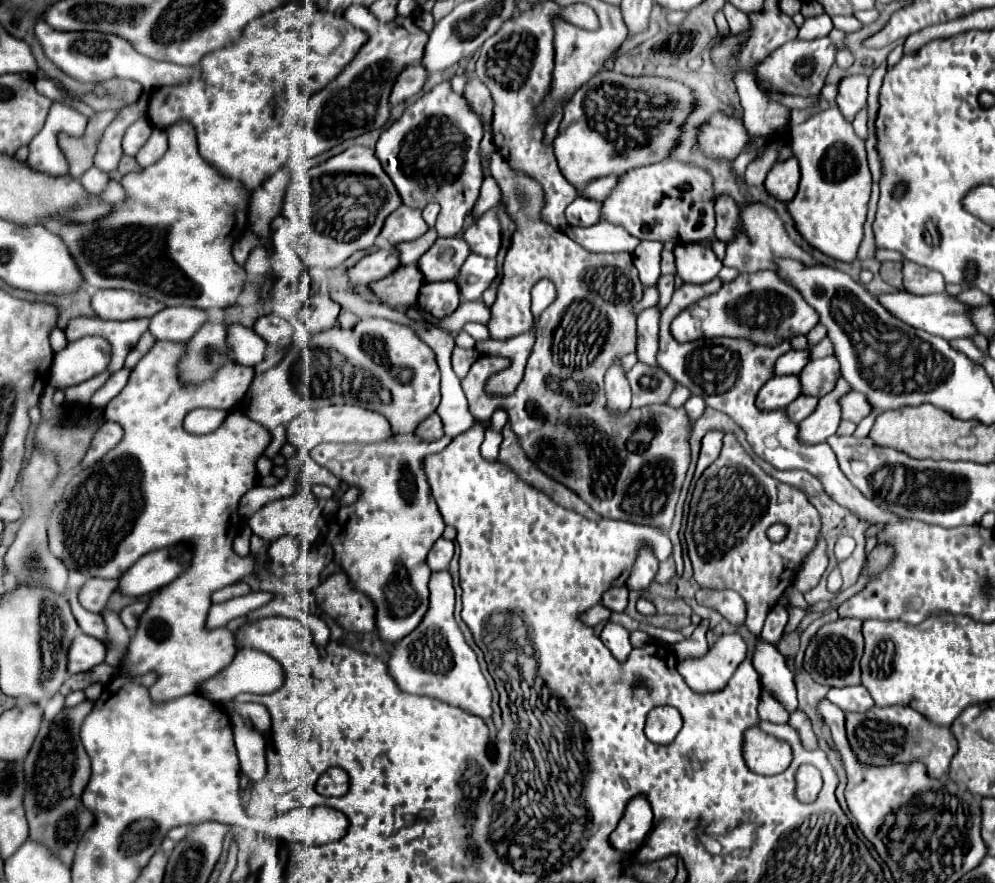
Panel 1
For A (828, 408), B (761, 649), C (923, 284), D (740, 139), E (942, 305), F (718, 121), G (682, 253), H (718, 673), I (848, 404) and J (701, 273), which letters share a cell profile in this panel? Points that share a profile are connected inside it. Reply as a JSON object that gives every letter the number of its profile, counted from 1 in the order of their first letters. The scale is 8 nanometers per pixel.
{"A":1,"B":2,"C":3,"D":4,"E":5,"F":4,"G":6,"H":7,"I":8,"J":6}

